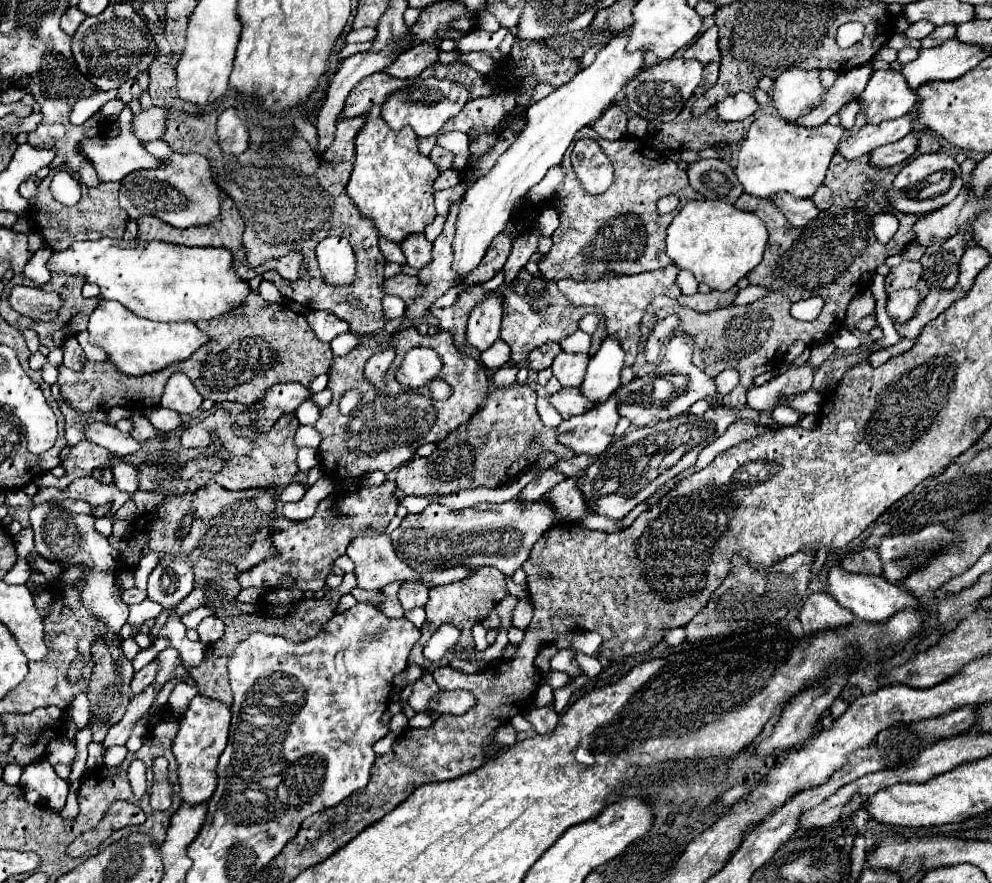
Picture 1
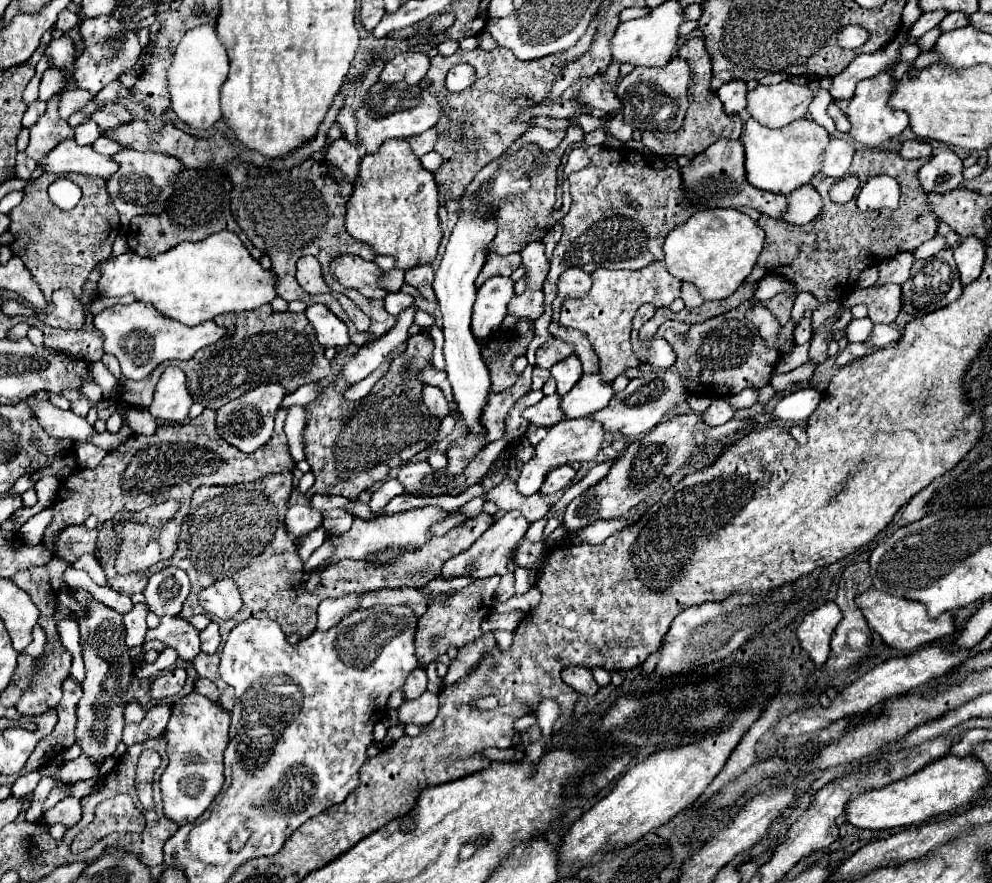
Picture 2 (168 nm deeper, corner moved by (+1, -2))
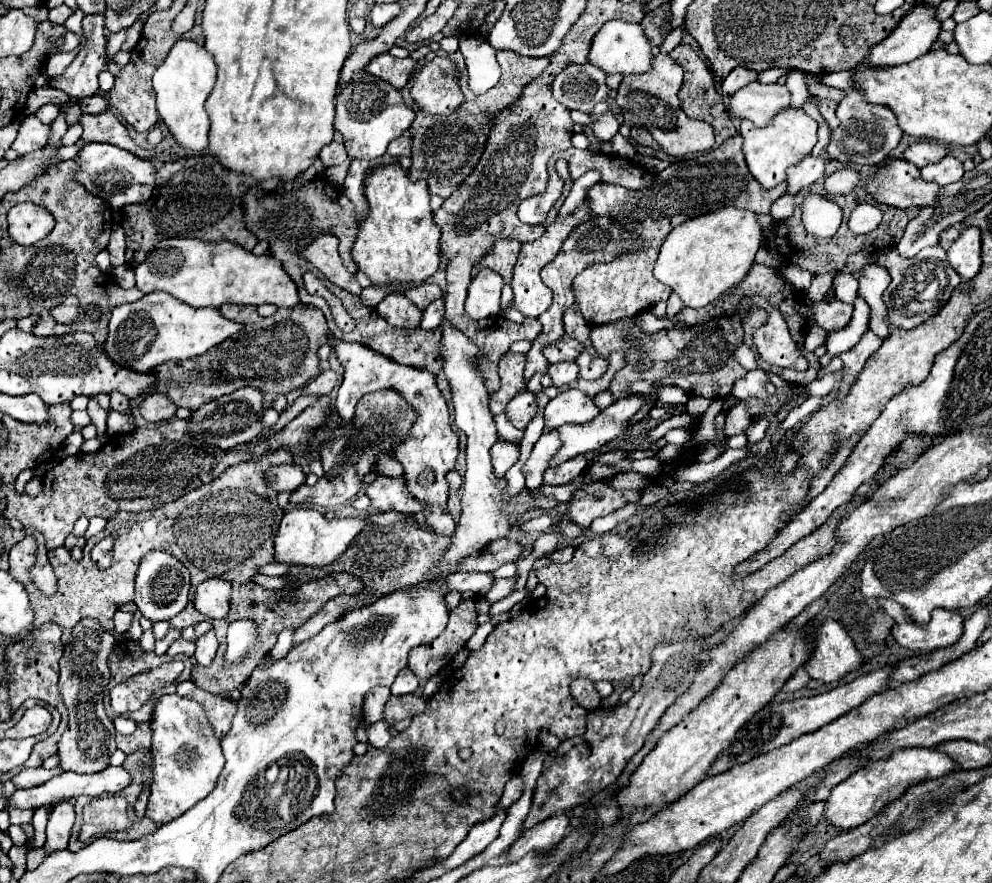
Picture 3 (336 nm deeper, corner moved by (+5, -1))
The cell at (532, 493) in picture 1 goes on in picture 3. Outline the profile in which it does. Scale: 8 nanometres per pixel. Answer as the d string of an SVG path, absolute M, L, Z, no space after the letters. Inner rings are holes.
M576 456L576 458L566 460L564 464L560 464L556 468L548 468L546 474L544 474L544 484L552 484L552 486L568 484L574 478L578 478L586 468L588 468L588 458Z

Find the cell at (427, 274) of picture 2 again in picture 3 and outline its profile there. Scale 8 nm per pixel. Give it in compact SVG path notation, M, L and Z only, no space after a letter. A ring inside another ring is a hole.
M420 284L416 288L412 286L410 290L406 290L406 298L410 302L414 302L420 310L424 310L430 302L434 302L434 300L438 300L442 296L444 296L444 292L440 290L438 284Z

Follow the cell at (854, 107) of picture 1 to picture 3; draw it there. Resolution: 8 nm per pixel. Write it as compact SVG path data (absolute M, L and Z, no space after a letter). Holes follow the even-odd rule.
M818 100L818 108L820 108L820 114L826 118L830 128L836 128L840 124L840 120L836 118L836 102L832 102L832 100Z

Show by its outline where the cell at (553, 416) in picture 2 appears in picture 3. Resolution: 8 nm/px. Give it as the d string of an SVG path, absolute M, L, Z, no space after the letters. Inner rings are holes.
M528 390L514 396L510 400L510 404L506 406L506 416L508 416L510 424L518 426L520 430L524 430L528 426L528 422L534 418L534 414L536 414L536 398Z

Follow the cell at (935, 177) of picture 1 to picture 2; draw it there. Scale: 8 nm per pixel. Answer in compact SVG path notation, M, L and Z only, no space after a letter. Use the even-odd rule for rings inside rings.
M940 151L920 167L918 179L926 193L952 191L962 183L962 159L954 151Z

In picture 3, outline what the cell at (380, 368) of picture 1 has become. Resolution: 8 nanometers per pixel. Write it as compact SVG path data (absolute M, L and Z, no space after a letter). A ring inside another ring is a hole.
M326 370L326 372L318 374L314 380L310 380L302 388L302 396L324 396L324 394L330 394L330 390L336 386L336 378L338 378L338 374L334 370Z

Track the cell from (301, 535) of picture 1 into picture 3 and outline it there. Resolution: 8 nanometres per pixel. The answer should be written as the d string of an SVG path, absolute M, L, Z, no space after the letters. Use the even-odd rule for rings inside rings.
M380 476L366 486L366 496L372 500L372 506L378 512L394 510L402 514L418 514L422 510L422 504L408 494L404 478Z

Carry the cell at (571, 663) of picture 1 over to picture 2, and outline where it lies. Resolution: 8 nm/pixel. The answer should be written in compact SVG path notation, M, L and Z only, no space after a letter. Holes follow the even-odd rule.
M570 665L562 669L562 681L570 685L574 691L584 693L584 695L594 695L598 691L598 683L594 681L590 669L580 667L580 665Z

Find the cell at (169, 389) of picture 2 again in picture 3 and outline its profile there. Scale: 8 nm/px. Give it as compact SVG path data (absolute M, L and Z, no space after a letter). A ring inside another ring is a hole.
M160 392L150 394L140 404L140 414L148 422L170 420L170 418L174 418L174 412L176 412L174 402L170 402L170 398L166 398L166 394L160 394Z

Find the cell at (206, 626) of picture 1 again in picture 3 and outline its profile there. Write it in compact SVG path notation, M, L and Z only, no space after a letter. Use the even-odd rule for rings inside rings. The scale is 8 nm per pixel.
M210 630L210 632L206 632L204 636L200 636L196 640L196 654L194 654L194 658L198 660L200 666L210 666L214 656L216 656L216 648L218 648L218 640L216 640L214 630Z

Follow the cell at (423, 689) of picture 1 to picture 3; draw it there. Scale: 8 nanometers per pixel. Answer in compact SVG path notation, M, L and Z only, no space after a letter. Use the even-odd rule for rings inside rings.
M404 668L402 674L398 674L398 678L394 680L390 690L394 696L404 696L404 694L412 694L416 688L418 688L418 678L410 668Z

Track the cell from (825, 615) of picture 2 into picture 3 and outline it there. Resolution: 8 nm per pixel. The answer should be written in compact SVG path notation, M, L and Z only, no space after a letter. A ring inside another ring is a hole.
M826 620L816 632L816 648L812 652L812 658L804 664L806 672L814 678L814 680L822 680L824 684L836 682L840 678L844 678L848 672L860 668L864 664L864 656L856 650L852 638L848 636L848 632L844 630L844 626L840 626L836 620Z

